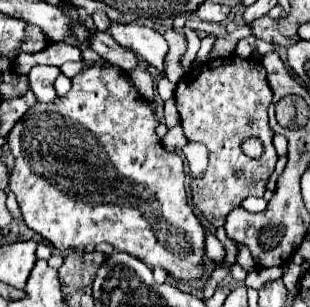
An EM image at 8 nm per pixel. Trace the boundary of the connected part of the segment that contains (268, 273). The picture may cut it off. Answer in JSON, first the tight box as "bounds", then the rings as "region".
{"bounds":[245,266,283,290],"region":[[[257,266],[253,272],[247,274],[245,284],[259,290],[267,280],[275,280],[275,278],[279,278],[279,276],[281,276],[281,270],[283,270],[283,268],[279,268],[279,266],[277,266],[277,268],[263,268],[263,266]]]}

